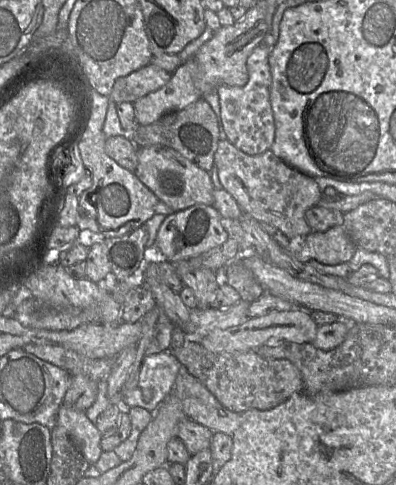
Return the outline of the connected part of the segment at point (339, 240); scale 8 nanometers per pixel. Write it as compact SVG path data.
M336 226L323 232L311 231L304 237L303 245L294 254L294 258L307 263L314 259L322 264L349 262L356 245L342 226Z

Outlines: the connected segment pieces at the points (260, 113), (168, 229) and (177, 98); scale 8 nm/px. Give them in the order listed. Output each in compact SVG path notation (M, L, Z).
M258 45L247 59L248 82L245 86L220 85L216 92L220 100L220 117L226 140L242 152L254 156L272 147L275 123L270 103L272 76L269 65L271 48Z
M196 204L167 215L159 227L154 245L161 251L163 259L175 263L220 246L228 238L218 211L210 205Z
M192 57L172 73L168 83L133 103L137 124L152 124L164 115L198 101L201 93L195 86L196 70L197 63Z

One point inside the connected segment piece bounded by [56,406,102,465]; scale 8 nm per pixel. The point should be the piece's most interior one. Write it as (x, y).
(85, 435)

